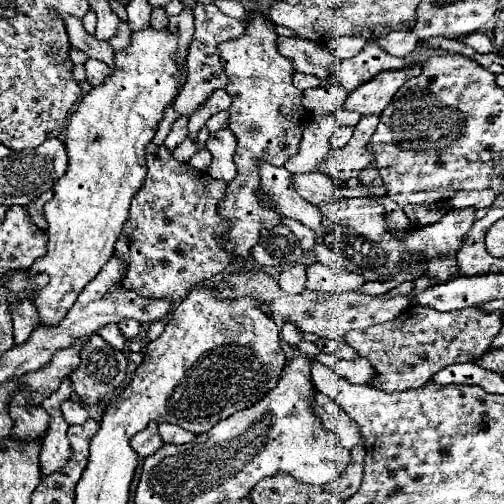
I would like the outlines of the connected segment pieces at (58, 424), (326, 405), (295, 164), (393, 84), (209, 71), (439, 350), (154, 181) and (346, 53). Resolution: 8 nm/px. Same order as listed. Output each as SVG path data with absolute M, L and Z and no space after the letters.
M66 378L60 384L60 388L56 392L52 392L52 394L54 396L48 396L42 402L42 408L50 414L50 426L48 426L48 432L46 432L46 436L42 440L42 452L40 452L40 474L42 474L42 480L46 476L62 470L64 464L72 456L70 442L68 442L68 436L66 436L68 424L64 422L62 412L60 412L60 404L64 400L68 400L70 394L72 394L70 380Z
M317 391L316 400L314 400L314 405L311 405L311 408L313 412L316 412L314 413L316 416L320 416L322 424L328 430L332 430L332 432L336 432L340 436L344 448L350 450L352 446L360 444L362 438L360 438L358 424L330 396Z
M332 114L314 116L314 120L304 130L304 138L300 142L300 152L296 156L292 156L292 160L288 160L288 164L284 164L284 168L294 174L316 172L318 162L322 162L326 158L326 154L330 152L329 139L335 129L336 122Z
M420 64L408 68L408 72L382 72L380 76L376 76L376 80L372 80L372 84L362 84L360 88L356 88L356 92L350 92L344 102L344 110L354 110L362 116L366 114L378 116L390 104L396 90L406 80L420 76L420 72L422 72Z
M196 4L194 8L194 20L196 20L196 32L188 50L188 58L186 58L186 66L188 66L188 80L184 84L184 90L176 96L174 100L174 108L178 112L178 116L186 114L192 116L198 106L218 88L224 88L224 84L228 82L224 68L220 64L220 56L218 56L218 44L236 36L244 34L244 22L242 20L234 20L226 14L220 12L218 6L214 4Z
M408 306L400 316L396 316L396 320L390 320L388 324L348 332L346 342L374 366L376 378L368 386L390 394L422 388L436 372L450 364L478 360L490 348L500 328L500 312L486 314L480 308L464 308L442 314L430 308Z
M148 144L146 164L146 180L132 198L124 236L116 242L116 256L126 264L122 286L142 296L168 296L178 302L194 286L222 274L234 262L234 256L224 250L230 222L218 216L226 182L178 162L164 144Z
M331 38L325 46L332 56L344 60L344 58L356 56L356 52L360 52L360 48L364 48L366 42L368 40L364 38Z

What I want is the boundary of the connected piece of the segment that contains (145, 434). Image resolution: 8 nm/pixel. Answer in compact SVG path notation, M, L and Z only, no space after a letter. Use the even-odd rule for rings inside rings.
M152 421L145 430L132 436L132 440L130 440L132 442L132 450L140 458L146 458L146 456L154 454L162 446L162 440L160 440L158 433L158 425L158 422Z

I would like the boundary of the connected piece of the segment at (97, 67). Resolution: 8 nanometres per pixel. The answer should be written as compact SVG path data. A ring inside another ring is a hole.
M89 58L84 66L86 70L86 80L90 82L90 86L100 86L100 84L104 84L104 80L112 74L112 70L98 60Z

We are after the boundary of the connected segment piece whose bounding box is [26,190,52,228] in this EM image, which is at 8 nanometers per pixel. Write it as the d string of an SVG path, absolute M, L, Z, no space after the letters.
M48 190L48 192L44 192L42 196L38 196L36 200L32 200L28 206L26 206L26 212L28 212L28 216L30 216L30 220L36 224L36 226L40 226L40 228L46 228L48 224L44 224L44 214L42 214L42 206L48 202L52 198L52 190Z

